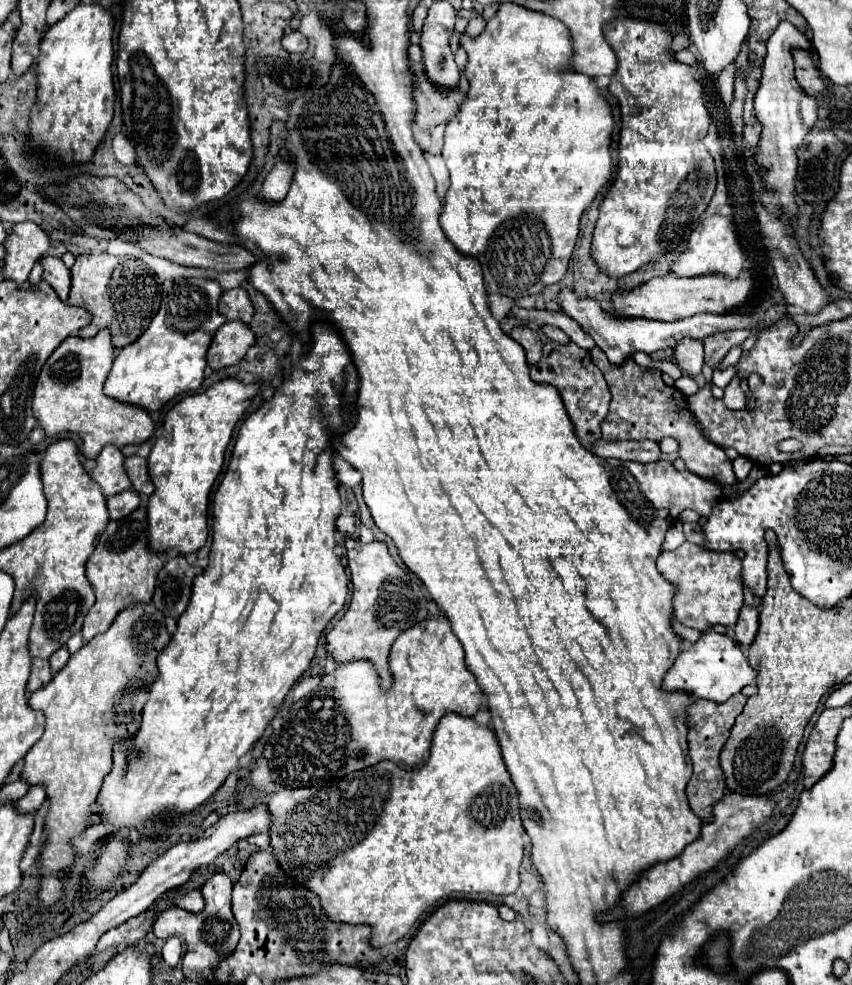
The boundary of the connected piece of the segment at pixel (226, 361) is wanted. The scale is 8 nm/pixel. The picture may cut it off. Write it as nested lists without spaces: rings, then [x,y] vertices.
[[[226,322],[216,334],[208,348],[208,366],[222,370],[240,362],[248,348],[256,344],[252,330],[242,322]]]

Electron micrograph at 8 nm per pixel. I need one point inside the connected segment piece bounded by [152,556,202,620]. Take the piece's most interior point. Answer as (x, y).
(172, 595)

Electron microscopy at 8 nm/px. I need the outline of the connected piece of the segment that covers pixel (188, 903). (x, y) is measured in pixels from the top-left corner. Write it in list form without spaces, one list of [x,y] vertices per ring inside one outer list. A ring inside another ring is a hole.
[[[200,886],[186,894],[179,894],[172,900],[172,904],[178,906],[178,908],[182,908],[182,910],[194,912],[194,914],[202,912],[204,910],[204,898],[200,894]]]

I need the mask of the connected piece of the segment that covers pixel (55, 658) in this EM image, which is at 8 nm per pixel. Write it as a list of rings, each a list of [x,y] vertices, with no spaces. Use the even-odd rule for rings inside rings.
[[[62,646],[62,650],[56,650],[52,656],[50,656],[50,670],[52,670],[52,674],[56,674],[58,670],[62,670],[64,666],[66,666],[66,662],[68,662],[68,658],[70,658],[70,654],[68,654],[68,650],[66,650],[66,646]]]

